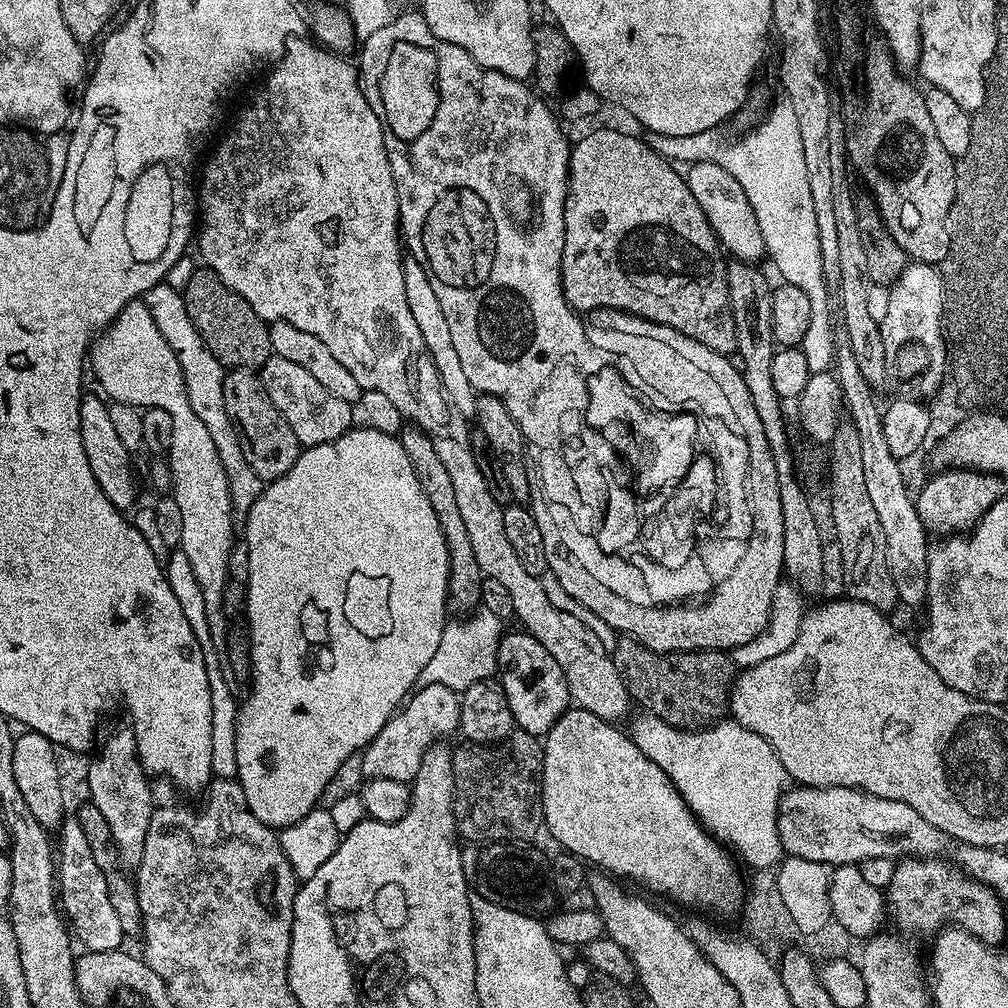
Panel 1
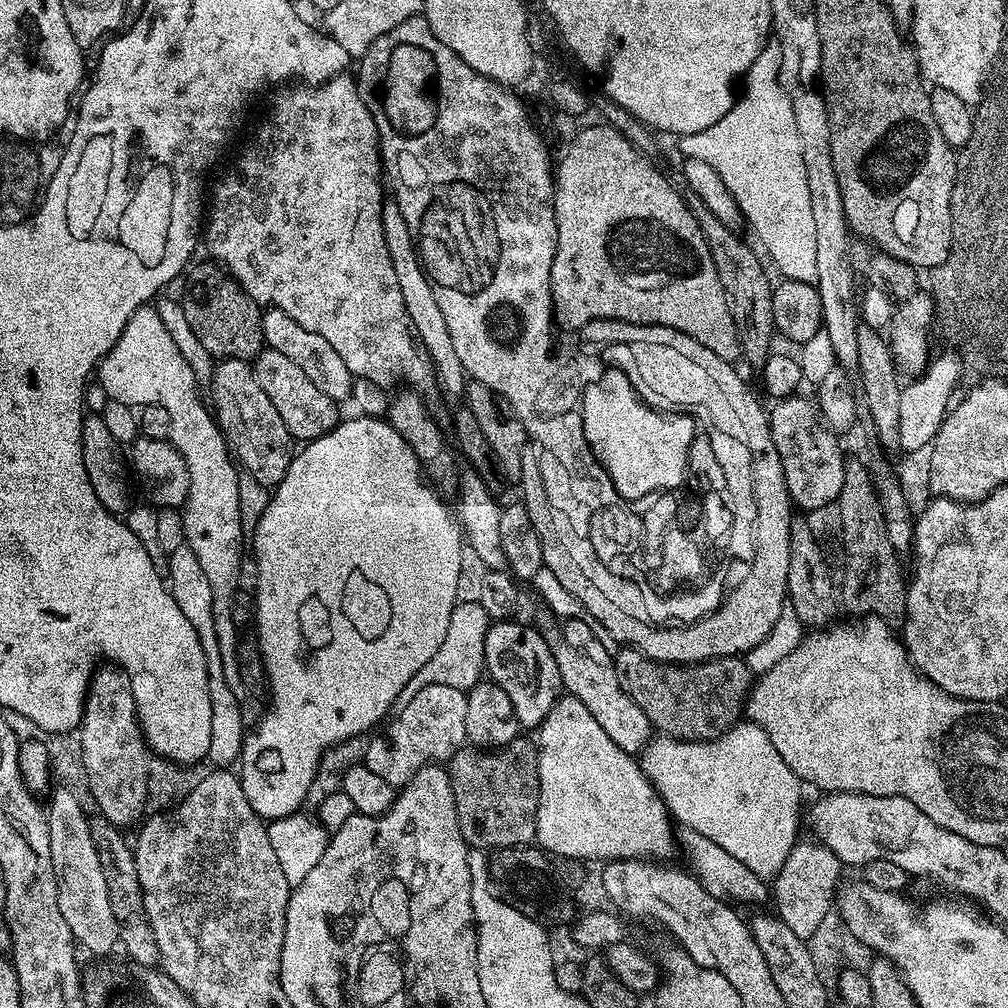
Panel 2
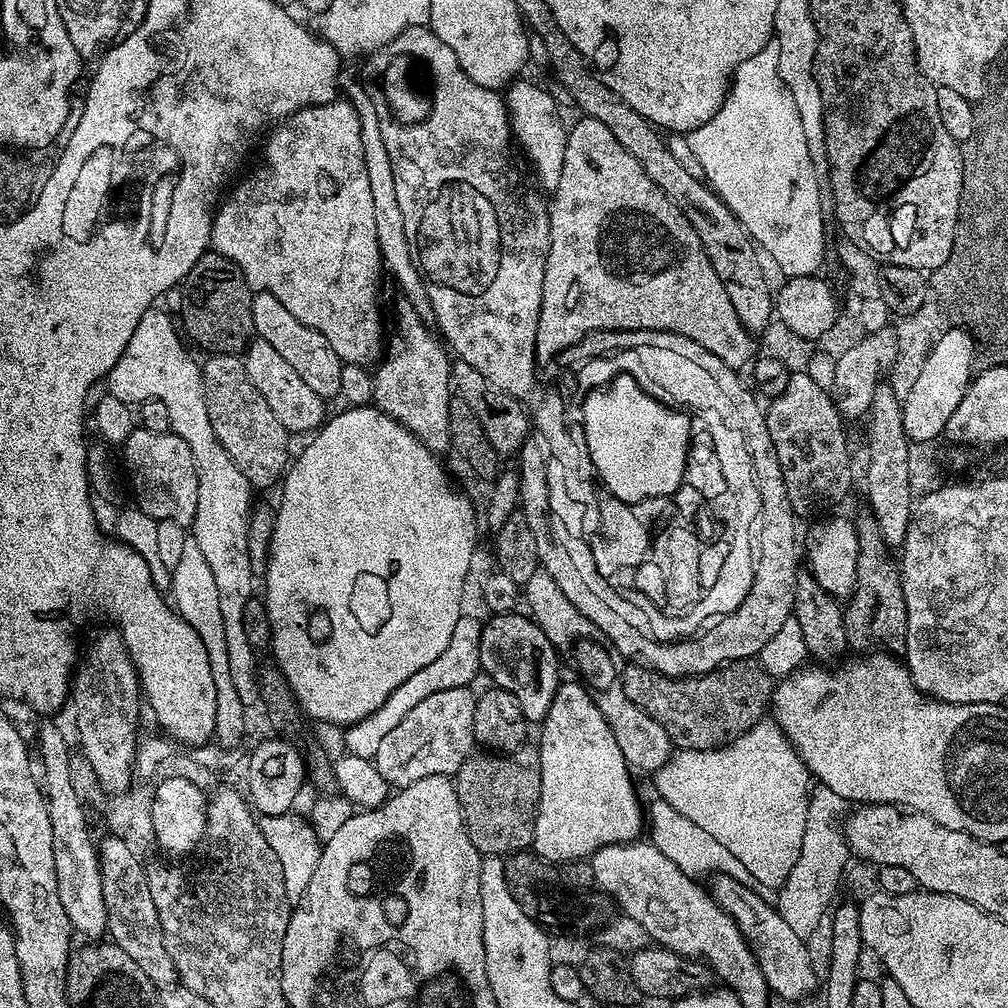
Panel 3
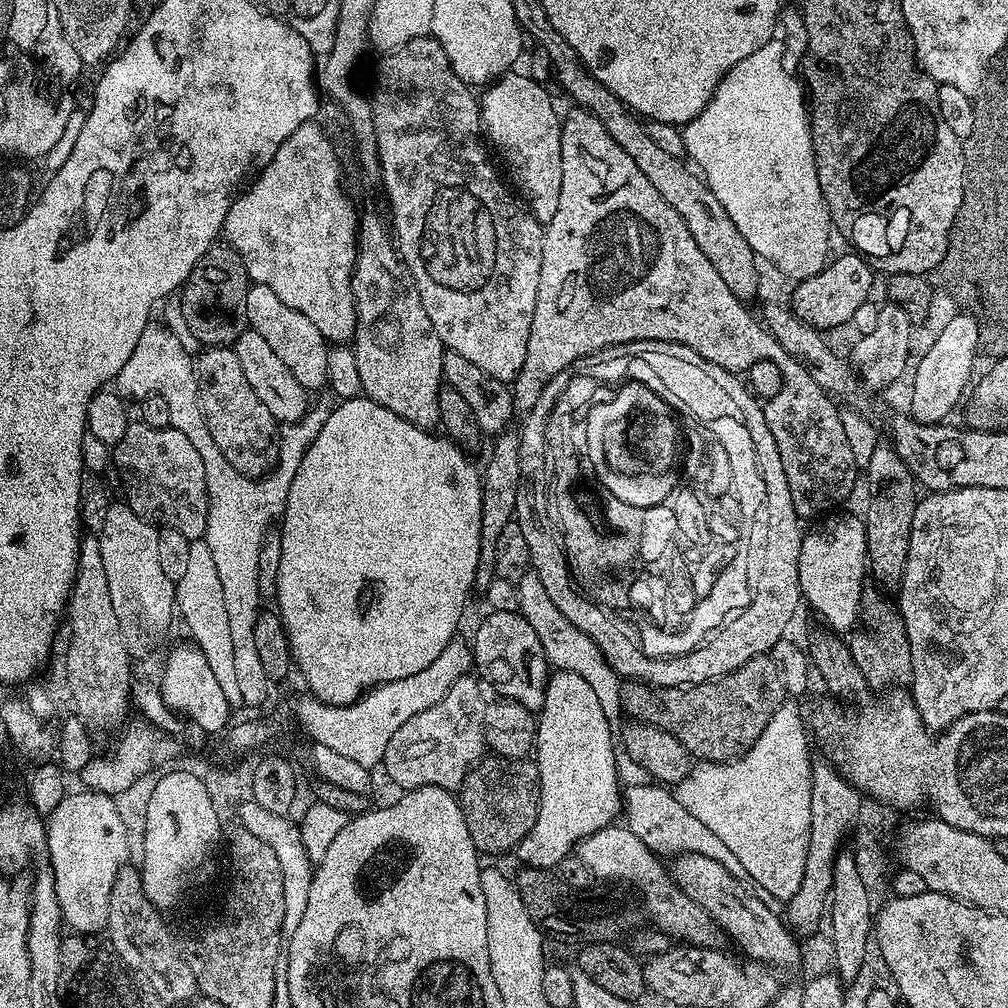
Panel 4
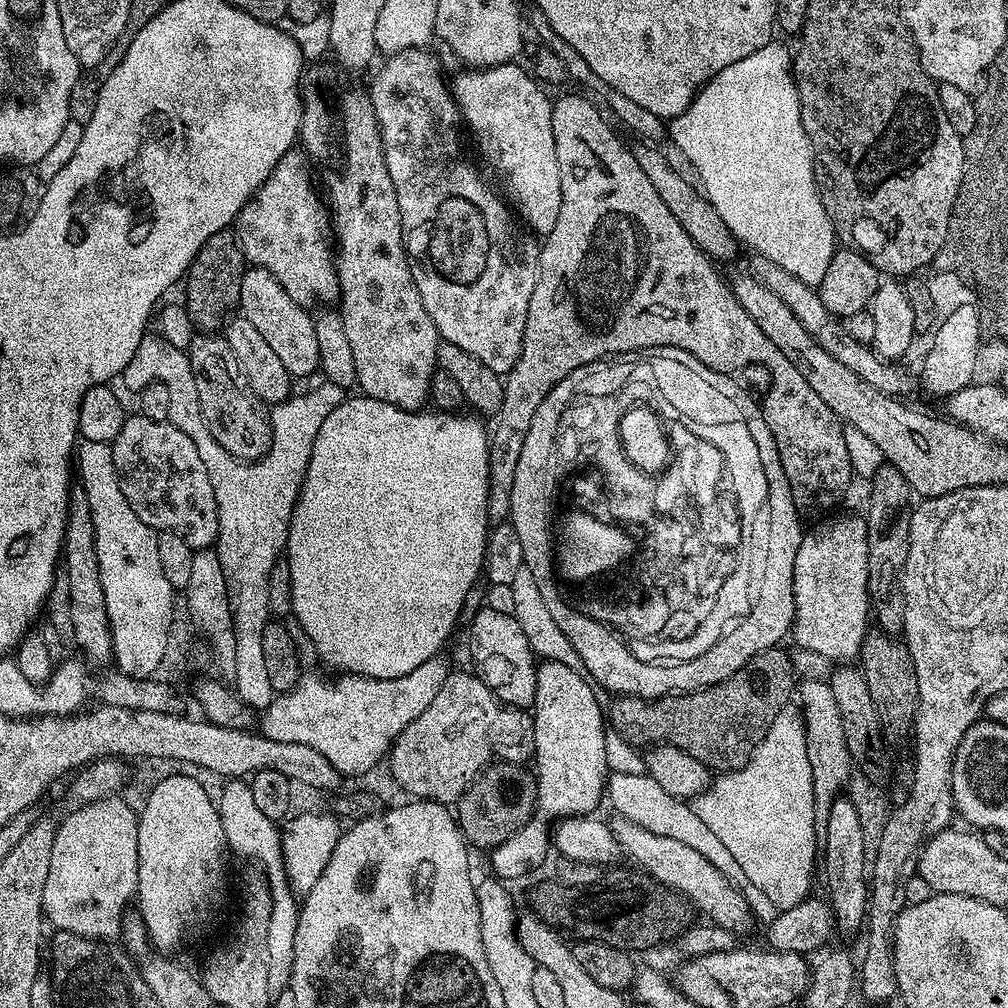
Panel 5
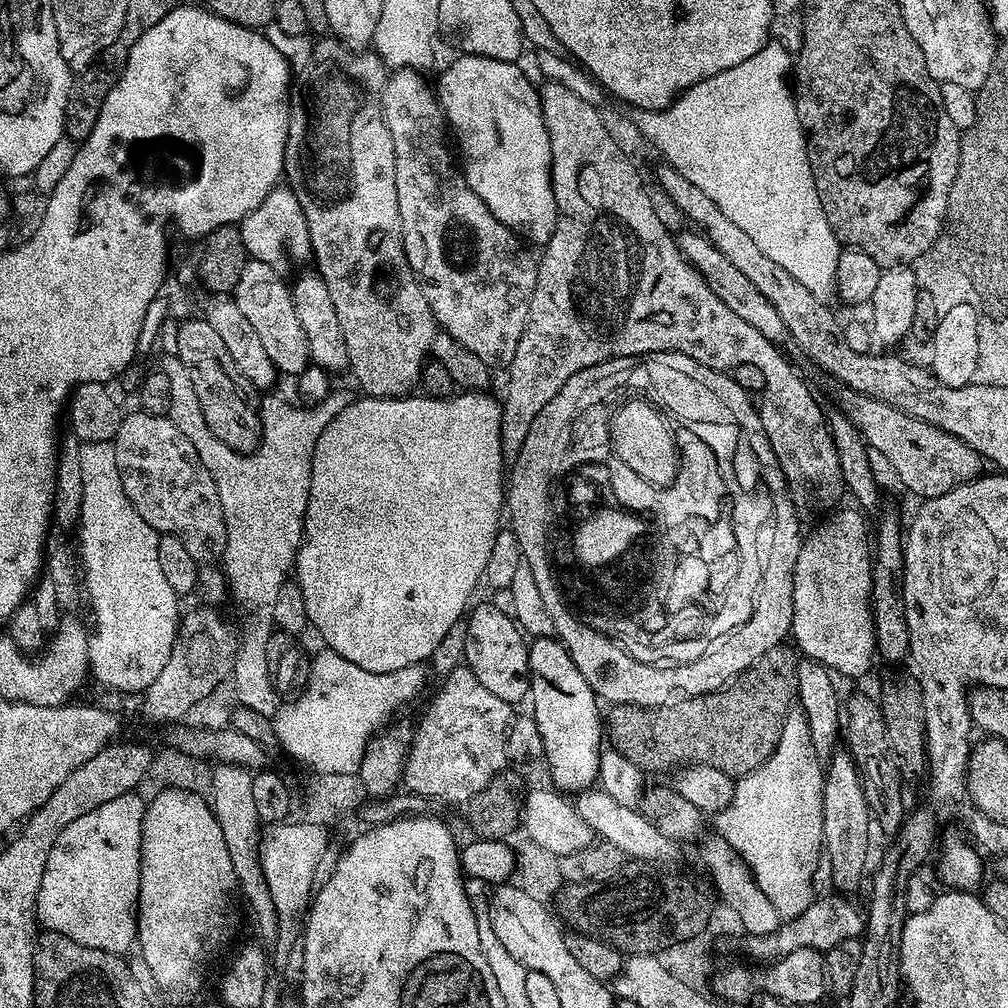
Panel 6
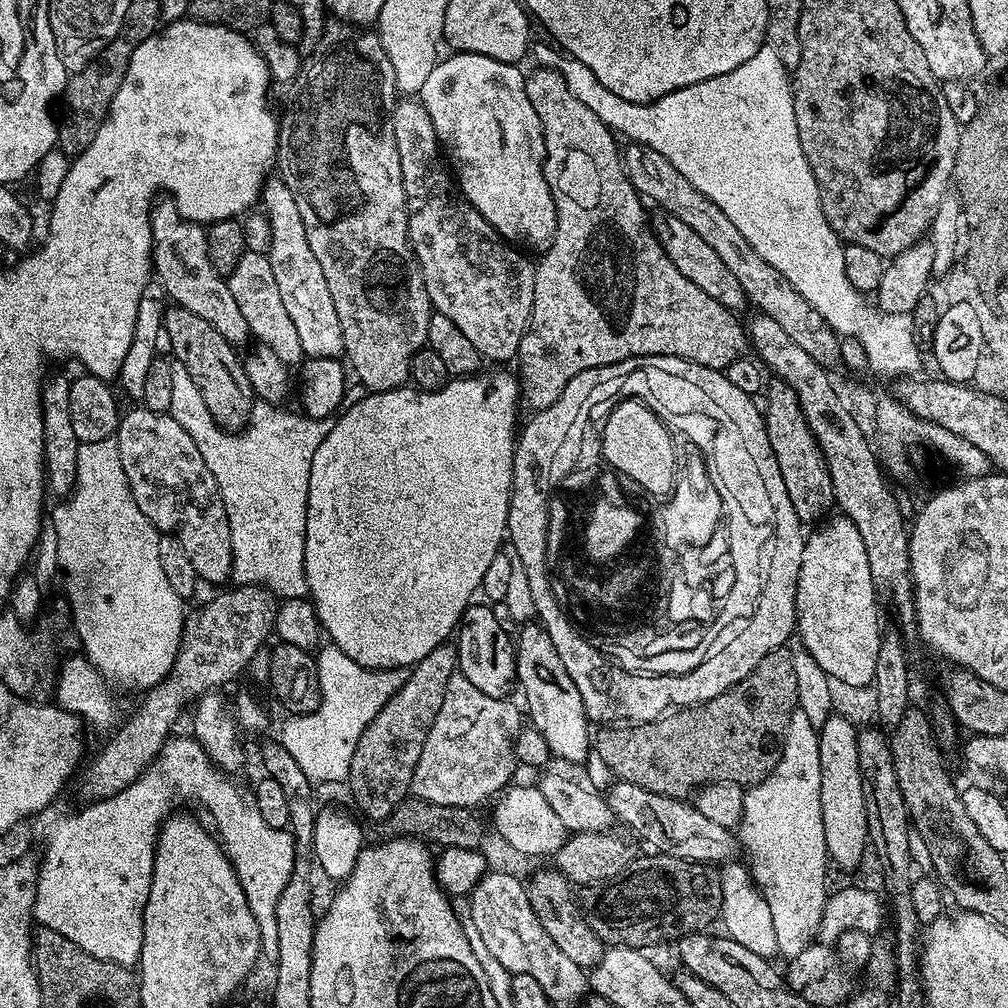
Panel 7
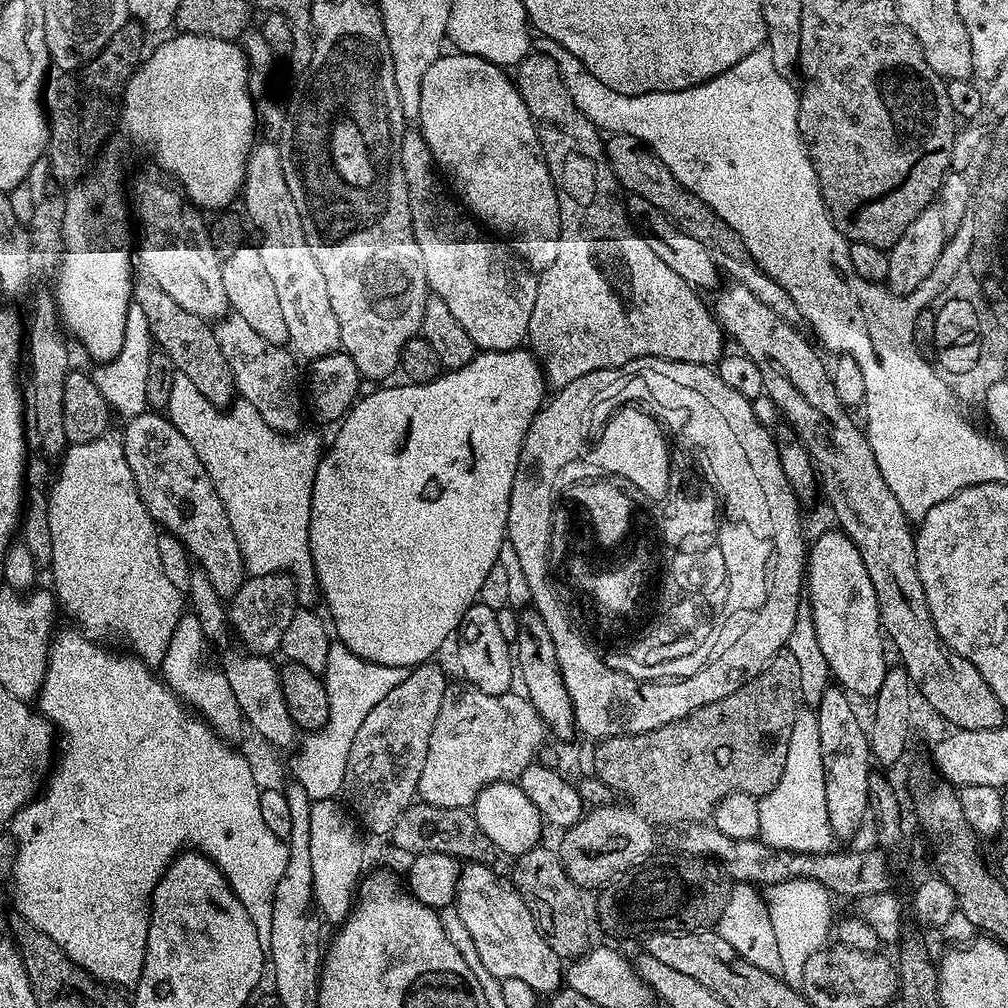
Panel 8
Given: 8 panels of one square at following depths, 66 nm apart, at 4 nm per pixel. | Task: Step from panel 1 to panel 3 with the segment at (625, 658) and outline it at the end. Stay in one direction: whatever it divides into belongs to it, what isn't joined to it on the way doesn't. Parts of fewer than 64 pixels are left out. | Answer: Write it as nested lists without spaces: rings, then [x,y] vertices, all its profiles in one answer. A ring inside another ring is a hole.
[[[639,662],[629,663],[627,667],[628,669],[625,672],[623,669],[618,676],[626,698],[630,698],[630,702],[637,704],[643,712],[650,714],[650,718],[654,718],[654,722],[662,725],[677,749],[725,748],[731,740],[737,740],[765,719],[770,708],[774,680],[766,674],[766,670],[758,662],[725,664],[723,668],[716,668],[701,676],[687,676],[686,678],[663,676],[661,672],[654,672]]]

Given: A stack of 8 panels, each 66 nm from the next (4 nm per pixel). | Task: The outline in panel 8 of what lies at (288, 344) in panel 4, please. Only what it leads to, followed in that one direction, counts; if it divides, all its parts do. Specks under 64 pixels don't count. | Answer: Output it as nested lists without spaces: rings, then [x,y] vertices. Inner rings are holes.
[[[241,246],[227,253],[222,260],[222,283],[226,285],[226,298],[229,309],[241,316],[266,342],[288,344],[286,321],[282,315],[282,306],[278,302],[278,293],[274,281],[266,270],[259,247]]]

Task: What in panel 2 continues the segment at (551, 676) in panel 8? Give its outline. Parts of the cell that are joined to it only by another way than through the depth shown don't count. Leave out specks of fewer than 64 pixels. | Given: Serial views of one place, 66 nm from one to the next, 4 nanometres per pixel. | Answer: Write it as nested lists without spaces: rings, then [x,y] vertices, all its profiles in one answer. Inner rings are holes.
[[[561,695],[548,717],[541,722],[538,735],[540,805],[536,820],[548,820],[548,824],[544,824],[544,832],[552,836],[552,844],[556,844],[556,836],[560,836],[560,844],[576,844],[576,848],[568,848],[563,859],[573,862],[607,862],[647,858],[652,862],[664,862],[672,851],[677,851],[678,840],[674,832],[672,836],[674,821],[662,798],[656,793],[656,787],[640,769],[639,759],[633,753],[614,746],[606,730],[598,726],[594,714],[590,714],[590,710],[586,710],[578,698]]]

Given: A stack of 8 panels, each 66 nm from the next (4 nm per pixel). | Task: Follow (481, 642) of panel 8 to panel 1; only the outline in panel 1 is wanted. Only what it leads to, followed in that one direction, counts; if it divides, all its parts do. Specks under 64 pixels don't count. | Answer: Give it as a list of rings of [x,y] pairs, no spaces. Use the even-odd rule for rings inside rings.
[[[515,631],[500,637],[500,649],[496,655],[498,681],[505,692],[515,727],[540,738],[550,731],[554,722],[558,722],[558,718],[570,707],[566,678],[562,674],[562,666],[550,658],[542,642],[538,642],[529,632]]]

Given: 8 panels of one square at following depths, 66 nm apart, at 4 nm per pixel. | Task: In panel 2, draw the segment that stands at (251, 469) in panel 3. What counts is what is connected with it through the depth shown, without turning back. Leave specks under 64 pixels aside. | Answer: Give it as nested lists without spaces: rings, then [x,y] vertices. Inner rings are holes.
[[[221,360],[215,365],[210,381],[211,407],[224,439],[239,467],[269,490],[286,478],[286,470],[294,455],[294,441],[282,414],[274,410],[274,402],[266,398],[266,390],[258,386],[252,364],[246,360]]]

